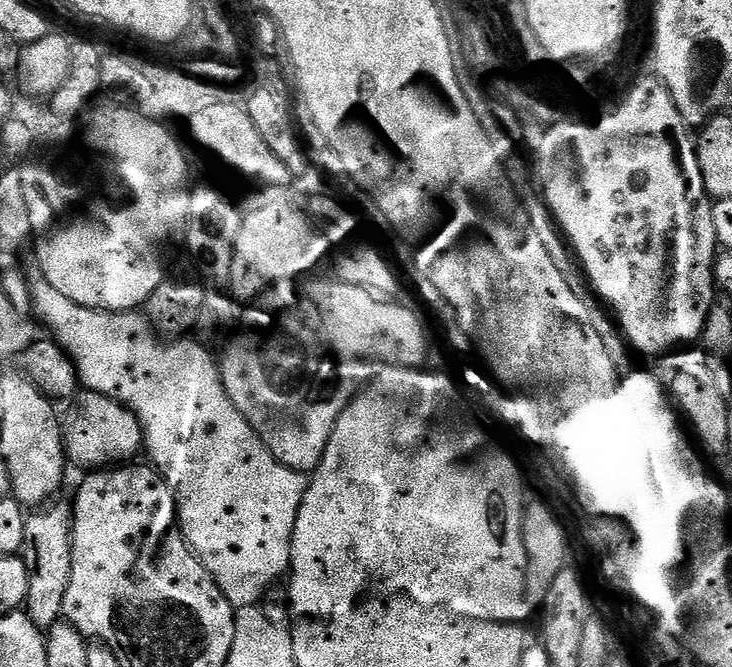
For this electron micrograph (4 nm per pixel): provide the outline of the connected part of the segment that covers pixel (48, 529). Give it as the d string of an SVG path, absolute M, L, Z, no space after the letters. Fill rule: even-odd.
M49 503L26 519L26 534L20 547L26 570L30 574L30 594L26 611L30 622L42 632L48 631L64 615L66 590L72 577L72 504Z

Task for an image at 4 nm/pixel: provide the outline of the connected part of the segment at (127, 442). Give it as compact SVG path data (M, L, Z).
M85 391L71 401L72 409L68 420L63 425L64 450L69 465L77 464L84 470L108 470L113 466L132 462L136 455L141 455L144 447L144 431L138 418L129 412L123 404L106 398L97 392Z

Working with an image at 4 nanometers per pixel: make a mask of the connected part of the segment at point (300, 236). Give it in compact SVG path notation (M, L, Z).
M273 202L264 208L253 208L244 216L242 230L238 230L238 242L234 242L234 266L230 266L228 288L233 300L243 302L263 297L273 286L299 281L299 276L312 272L324 259L329 259L330 245L323 231L314 226L313 221L305 216L299 207L291 208L288 204Z

